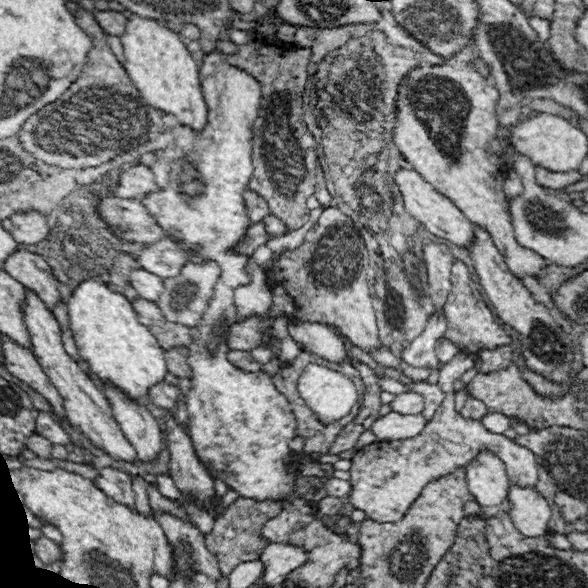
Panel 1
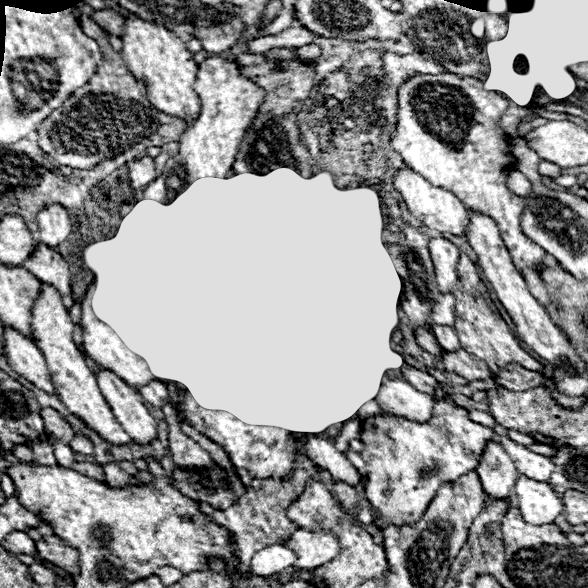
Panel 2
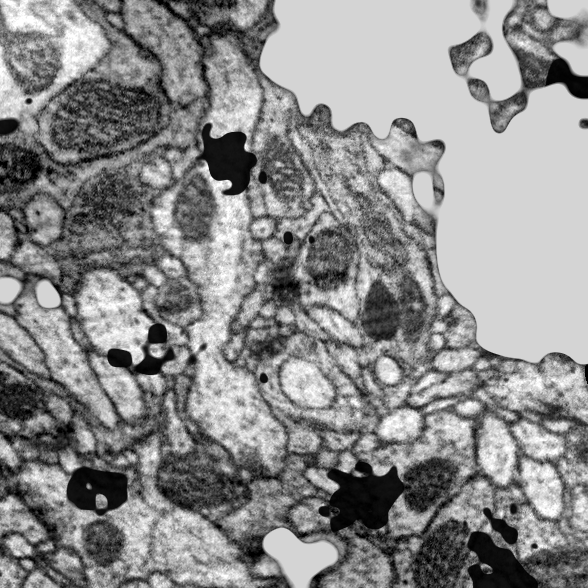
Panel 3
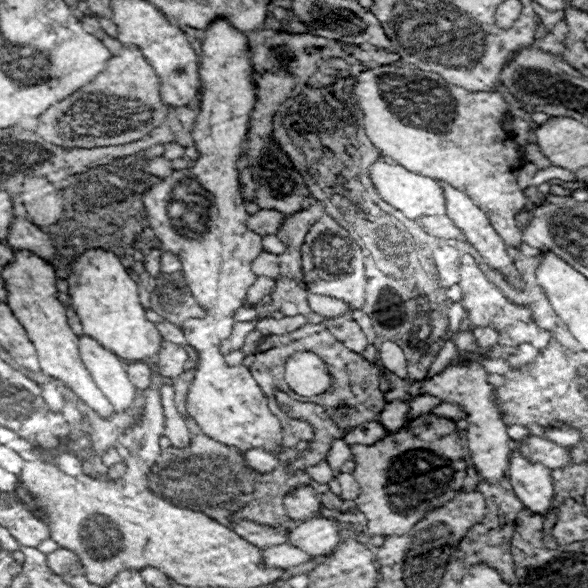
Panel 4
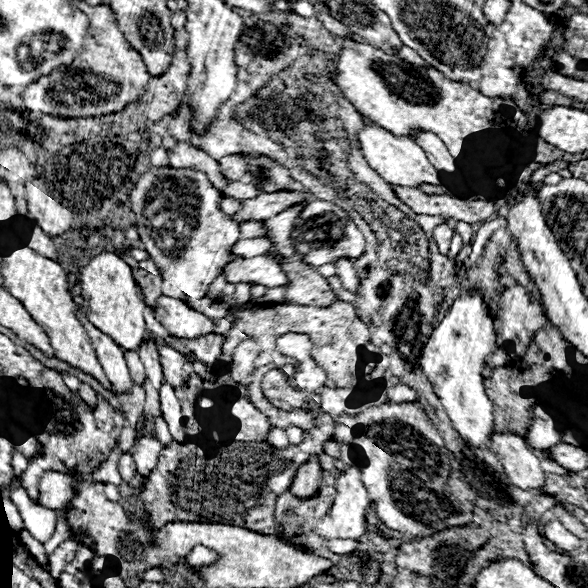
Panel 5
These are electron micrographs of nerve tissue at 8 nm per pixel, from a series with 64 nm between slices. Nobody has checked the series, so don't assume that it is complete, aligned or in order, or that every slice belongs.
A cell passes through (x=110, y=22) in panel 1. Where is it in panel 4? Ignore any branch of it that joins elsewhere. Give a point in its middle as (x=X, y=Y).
(x=100, y=5)

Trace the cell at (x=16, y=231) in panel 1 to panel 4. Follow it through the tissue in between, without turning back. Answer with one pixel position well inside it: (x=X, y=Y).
(x=44, y=203)

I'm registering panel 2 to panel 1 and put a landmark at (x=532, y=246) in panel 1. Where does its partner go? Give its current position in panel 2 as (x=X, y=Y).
(x=538, y=240)

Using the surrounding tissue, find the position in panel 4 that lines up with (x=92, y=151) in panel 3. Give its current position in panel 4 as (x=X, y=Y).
(x=89, y=147)

